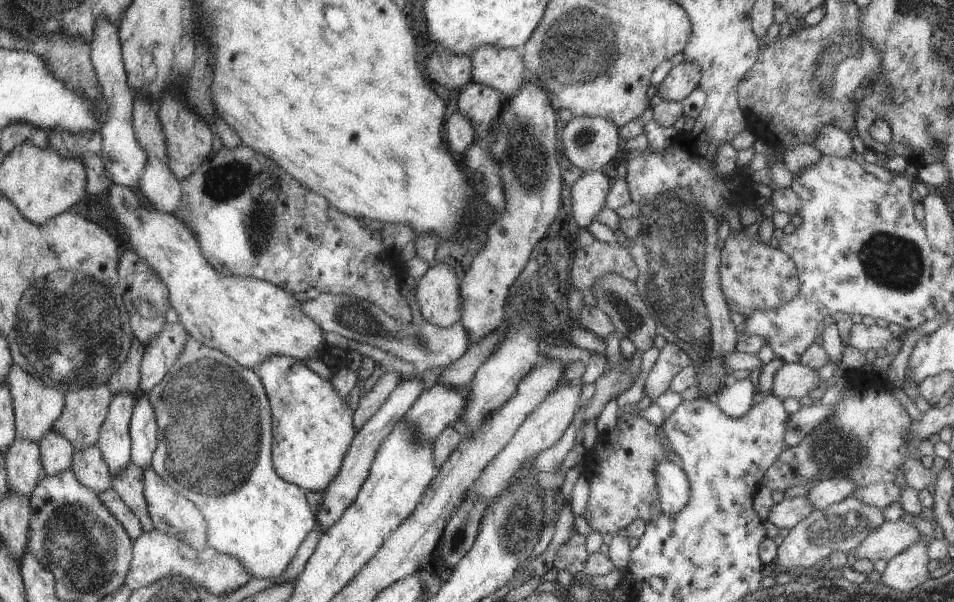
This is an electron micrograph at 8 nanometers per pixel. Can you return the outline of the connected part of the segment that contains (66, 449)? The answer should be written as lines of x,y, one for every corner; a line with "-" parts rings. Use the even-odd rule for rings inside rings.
51,430
38,443
45,475
56,475
71,468
77,450
66,436

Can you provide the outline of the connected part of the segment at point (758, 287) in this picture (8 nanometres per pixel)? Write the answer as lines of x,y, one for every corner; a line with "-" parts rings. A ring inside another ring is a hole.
729,230
722,248
720,284
731,312
749,317
755,311
776,309
789,303
799,292
800,280
793,258
781,249
760,241
757,233
748,236
743,230

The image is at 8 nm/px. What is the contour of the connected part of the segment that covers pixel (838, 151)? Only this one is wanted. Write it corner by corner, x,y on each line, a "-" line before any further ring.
826,124
822,126
814,136
811,145
821,155
836,157
849,157
851,151
851,133
842,131
836,126

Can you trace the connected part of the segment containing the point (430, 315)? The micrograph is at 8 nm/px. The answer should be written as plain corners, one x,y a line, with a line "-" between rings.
445,263
429,266
415,282
415,300
423,321
436,327
450,327
461,319
461,294
457,294
457,278

